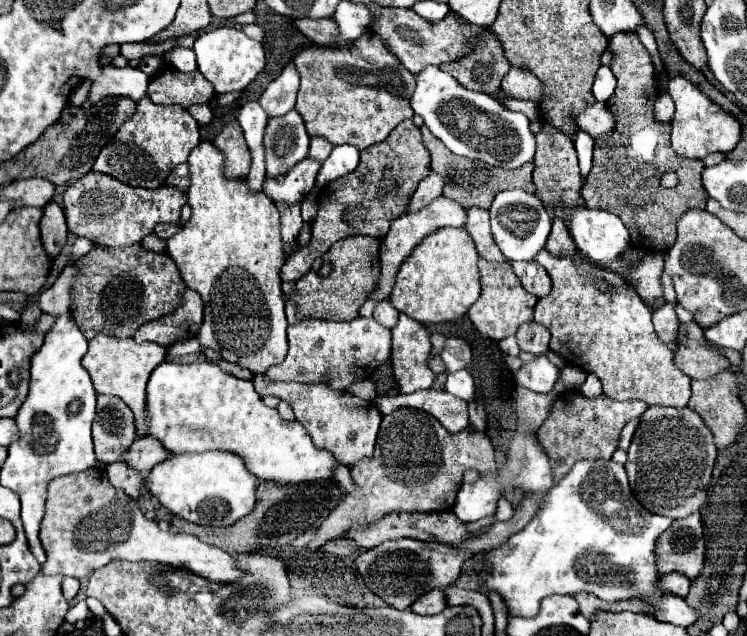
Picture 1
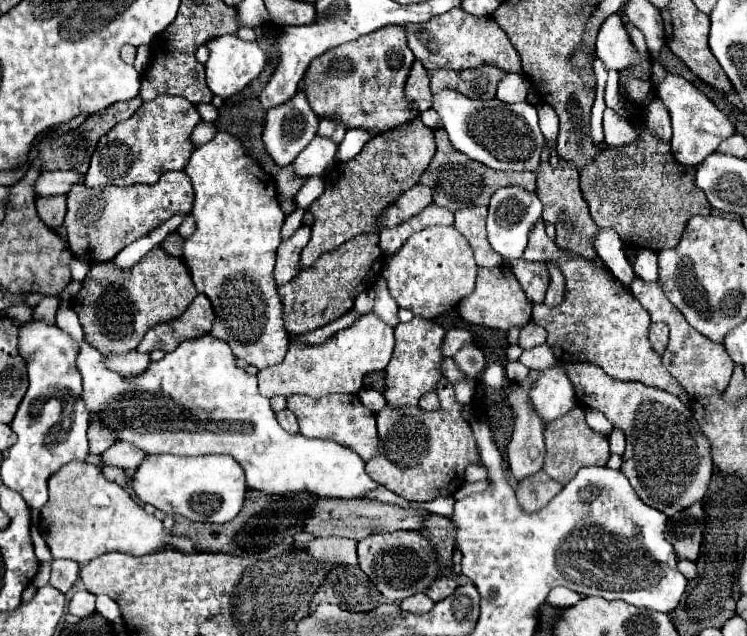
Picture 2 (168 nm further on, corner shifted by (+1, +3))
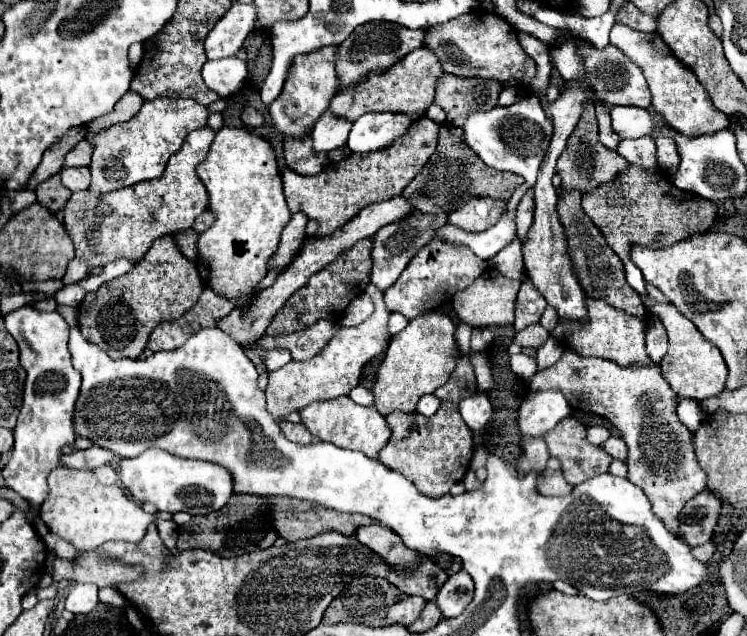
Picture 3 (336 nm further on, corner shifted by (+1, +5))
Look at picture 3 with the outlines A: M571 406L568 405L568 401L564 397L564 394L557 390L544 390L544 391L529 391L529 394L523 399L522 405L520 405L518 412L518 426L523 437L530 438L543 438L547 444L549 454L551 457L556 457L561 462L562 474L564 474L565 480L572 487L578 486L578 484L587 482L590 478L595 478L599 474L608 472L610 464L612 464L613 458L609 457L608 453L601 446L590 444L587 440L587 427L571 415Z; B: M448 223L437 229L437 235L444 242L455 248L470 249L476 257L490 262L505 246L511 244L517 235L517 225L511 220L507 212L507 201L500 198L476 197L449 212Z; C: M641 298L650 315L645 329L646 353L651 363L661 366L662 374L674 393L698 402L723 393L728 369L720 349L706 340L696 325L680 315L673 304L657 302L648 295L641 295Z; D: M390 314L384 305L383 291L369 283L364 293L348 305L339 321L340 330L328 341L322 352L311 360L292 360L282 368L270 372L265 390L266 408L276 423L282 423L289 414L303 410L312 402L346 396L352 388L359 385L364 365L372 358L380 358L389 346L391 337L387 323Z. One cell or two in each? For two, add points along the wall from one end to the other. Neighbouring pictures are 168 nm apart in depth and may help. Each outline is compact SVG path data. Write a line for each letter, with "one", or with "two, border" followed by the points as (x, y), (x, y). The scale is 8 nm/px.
A: two, border (570, 415), (563, 417), (543, 437)
B: two, border (506, 212), (499, 217), (497, 222), (481, 231), (473, 232), (448, 222)
C: two, border (650, 317), (654, 316), (661, 322), (668, 340), (666, 351), (659, 363)
D: two, border (364, 293), (370, 298), (374, 306), (371, 314), (355, 326), (341, 327)

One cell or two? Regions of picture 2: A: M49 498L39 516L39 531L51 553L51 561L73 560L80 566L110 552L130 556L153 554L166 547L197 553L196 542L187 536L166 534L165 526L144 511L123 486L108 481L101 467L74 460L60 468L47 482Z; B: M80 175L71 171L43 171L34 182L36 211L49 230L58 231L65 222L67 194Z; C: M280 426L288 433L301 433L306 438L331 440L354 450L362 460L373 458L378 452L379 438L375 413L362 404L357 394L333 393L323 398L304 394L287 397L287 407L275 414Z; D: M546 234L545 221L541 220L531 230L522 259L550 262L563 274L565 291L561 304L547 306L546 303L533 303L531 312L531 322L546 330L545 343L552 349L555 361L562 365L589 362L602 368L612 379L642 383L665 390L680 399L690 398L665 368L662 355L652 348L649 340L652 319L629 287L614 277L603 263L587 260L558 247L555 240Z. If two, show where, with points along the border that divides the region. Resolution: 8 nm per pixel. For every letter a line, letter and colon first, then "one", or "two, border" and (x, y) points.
A: one
B: two, border (66, 195), (57, 194), (47, 197), (36, 197)
C: two, border (286, 407), (293, 413), (300, 431)
D: one

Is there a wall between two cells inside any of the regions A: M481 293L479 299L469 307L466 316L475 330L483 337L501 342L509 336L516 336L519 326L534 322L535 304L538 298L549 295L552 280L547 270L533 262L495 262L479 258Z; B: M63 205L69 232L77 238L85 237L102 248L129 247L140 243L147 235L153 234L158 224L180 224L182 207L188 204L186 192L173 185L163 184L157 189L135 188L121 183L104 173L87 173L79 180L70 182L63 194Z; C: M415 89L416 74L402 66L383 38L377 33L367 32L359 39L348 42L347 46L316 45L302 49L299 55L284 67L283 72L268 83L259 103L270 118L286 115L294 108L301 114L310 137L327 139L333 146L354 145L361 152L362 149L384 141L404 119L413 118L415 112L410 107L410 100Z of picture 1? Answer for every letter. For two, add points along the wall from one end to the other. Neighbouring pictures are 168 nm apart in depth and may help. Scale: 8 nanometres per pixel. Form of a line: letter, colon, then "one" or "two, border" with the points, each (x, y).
A: two, border (510, 262), (511, 270), (520, 284), (529, 293), (538, 297)
B: one
C: two, border (294, 60), (293, 62), (299, 74), (299, 86), (294, 108)

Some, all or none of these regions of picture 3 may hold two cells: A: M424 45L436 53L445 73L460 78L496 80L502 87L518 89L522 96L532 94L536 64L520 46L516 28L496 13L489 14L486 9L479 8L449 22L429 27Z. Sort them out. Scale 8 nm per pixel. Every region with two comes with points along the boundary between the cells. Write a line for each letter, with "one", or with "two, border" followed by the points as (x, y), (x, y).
A: one

